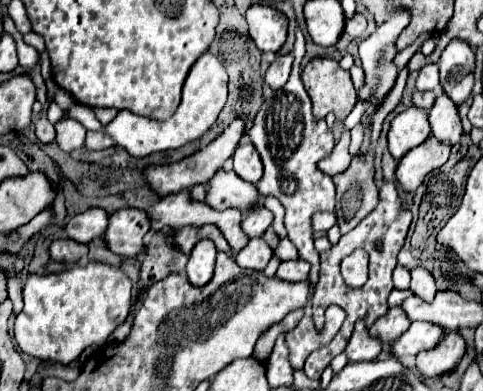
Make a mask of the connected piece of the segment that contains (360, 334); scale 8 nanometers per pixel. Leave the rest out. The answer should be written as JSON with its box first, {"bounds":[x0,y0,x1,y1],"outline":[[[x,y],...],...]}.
{"bounds":[344,322,382,362],"outline":[[[356,322],[354,334],[348,340],[348,346],[344,354],[348,356],[348,362],[358,362],[358,360],[376,360],[382,352],[380,340],[370,338],[364,322]]]}

